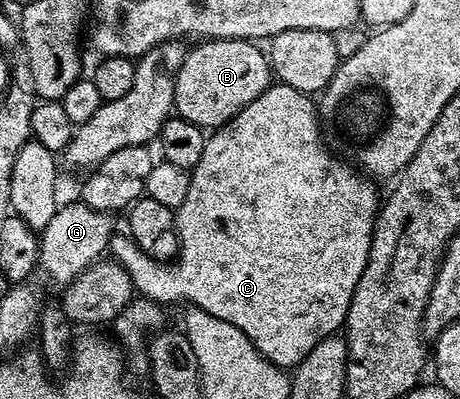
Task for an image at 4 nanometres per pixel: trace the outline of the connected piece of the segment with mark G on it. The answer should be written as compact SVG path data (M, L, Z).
M73 200L69 206L61 205L50 216L50 224L39 231L40 260L39 269L52 282L67 284L74 281L87 266L101 257L100 253L108 250L108 241L112 239L114 227L113 215L103 214L90 208L85 202Z

